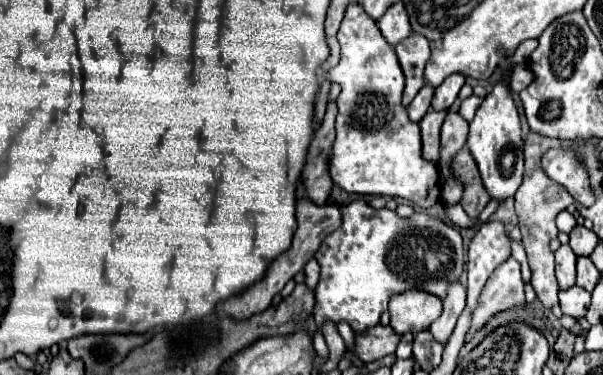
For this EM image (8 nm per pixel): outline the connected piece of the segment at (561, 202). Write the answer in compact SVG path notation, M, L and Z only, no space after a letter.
M530 132L530 136L526 138L524 144L524 156L526 156L526 168L524 168L524 180L522 186L516 192L516 212L518 212L518 226L522 232L522 244L526 248L528 254L528 264L532 270L532 286L536 290L538 300L542 302L542 306L546 310L552 310L558 304L558 282L554 276L554 254L550 252L548 244L552 238L556 238L556 230L554 230L554 218L558 212L566 210L568 206L574 206L574 198L572 194L564 188L558 186L558 182L554 182L552 178L546 178L546 172L542 170L542 154L546 154L548 148L566 148L566 142L560 140L550 140L544 136L538 136L534 132Z

